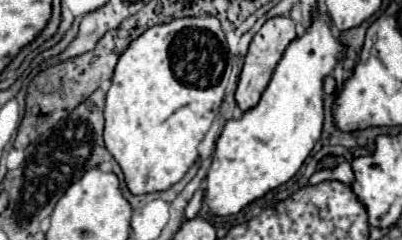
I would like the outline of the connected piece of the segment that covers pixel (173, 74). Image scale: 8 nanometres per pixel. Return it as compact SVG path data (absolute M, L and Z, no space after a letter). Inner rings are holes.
M182 18L170 24L148 28L120 56L112 76L112 86L105 98L104 143L124 172L126 186L132 194L162 192L184 178L198 158L198 144L212 126L224 100L230 80L226 36L218 18Z

